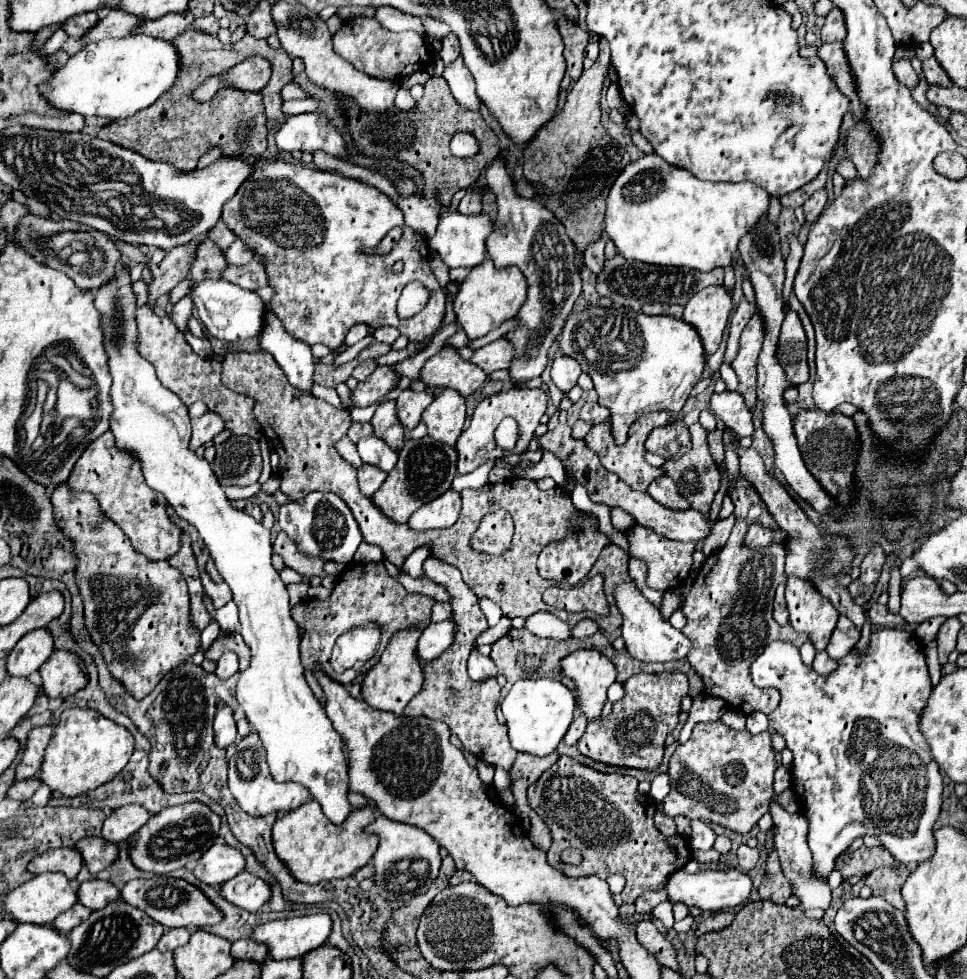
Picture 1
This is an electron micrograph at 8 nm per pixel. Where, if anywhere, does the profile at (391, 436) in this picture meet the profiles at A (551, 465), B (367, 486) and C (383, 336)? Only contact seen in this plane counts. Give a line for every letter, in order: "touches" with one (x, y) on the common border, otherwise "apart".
A: apart
B: apart
C: apart

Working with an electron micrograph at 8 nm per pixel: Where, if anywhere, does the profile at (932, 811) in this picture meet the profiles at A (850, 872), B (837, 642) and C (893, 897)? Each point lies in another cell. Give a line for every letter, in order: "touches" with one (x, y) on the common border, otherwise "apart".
A: touches (890, 853)
B: touches (846, 653)
C: touches (905, 865)

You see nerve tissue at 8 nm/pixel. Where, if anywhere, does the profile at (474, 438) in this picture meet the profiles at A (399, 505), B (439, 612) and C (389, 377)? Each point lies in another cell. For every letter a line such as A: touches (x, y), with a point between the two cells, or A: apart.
A: touches (456, 459)
B: apart
C: apart

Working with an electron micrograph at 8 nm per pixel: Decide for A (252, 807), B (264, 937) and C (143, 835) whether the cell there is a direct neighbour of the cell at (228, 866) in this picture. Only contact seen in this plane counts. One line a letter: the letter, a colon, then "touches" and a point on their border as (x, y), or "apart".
A: apart
B: apart
C: touches (201, 855)

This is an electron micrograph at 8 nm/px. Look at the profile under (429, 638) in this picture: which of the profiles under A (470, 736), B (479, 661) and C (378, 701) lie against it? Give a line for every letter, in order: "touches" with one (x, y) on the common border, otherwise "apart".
A: touches (449, 646)
B: apart
C: touches (415, 648)

